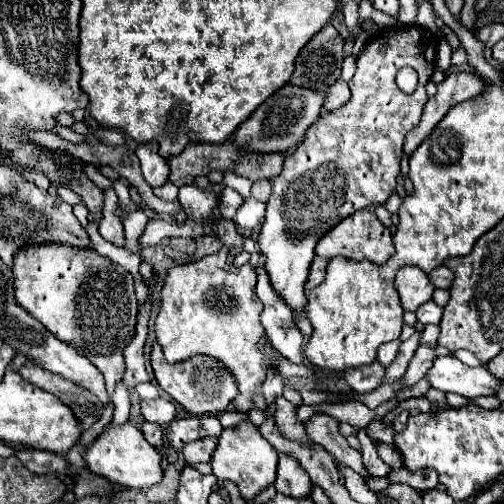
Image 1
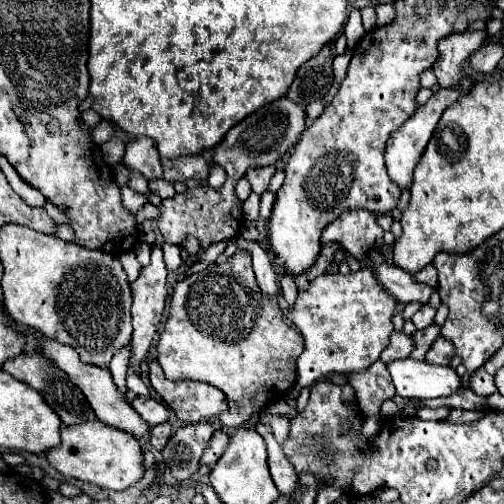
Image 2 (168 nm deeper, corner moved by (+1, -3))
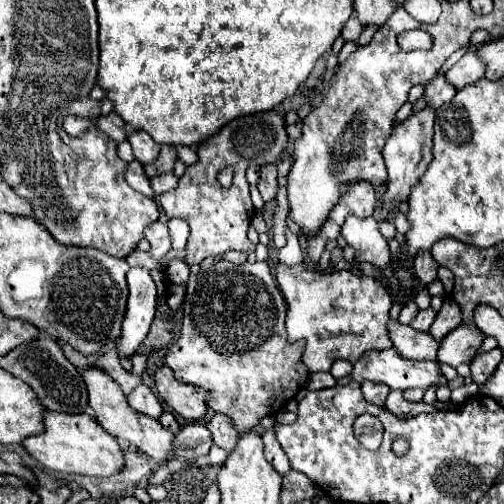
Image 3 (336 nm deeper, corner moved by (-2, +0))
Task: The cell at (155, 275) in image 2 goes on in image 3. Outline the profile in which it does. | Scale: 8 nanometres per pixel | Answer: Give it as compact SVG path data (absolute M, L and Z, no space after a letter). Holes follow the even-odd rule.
M157 220L153 222L151 226L145 228L145 238L147 242L151 244L151 250L149 254L153 256L153 260L161 262L167 252L171 250L171 242L169 242L169 230L167 230L167 224L163 220Z

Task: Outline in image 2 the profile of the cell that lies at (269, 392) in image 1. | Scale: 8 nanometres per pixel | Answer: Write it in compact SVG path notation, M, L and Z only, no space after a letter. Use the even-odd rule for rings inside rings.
M256 425L256 431L264 437L266 447L268 447L268 467L270 467L270 475L278 487L280 493L292 493L296 489L298 483L298 475L292 467L292 463L286 459L282 447L276 443L272 427L268 425Z

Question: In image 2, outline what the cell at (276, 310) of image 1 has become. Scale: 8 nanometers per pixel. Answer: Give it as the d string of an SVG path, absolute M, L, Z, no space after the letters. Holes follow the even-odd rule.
M248 241L248 251L252 255L252 265L254 265L254 273L258 279L260 289L264 289L262 293L268 297L278 297L278 279L276 279L276 271L272 267L272 261L268 257L268 251L258 243L258 241Z

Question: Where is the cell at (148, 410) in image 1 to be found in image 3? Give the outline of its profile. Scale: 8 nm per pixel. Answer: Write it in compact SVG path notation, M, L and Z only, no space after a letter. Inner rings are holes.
M139 384L129 396L129 406L141 414L147 414L151 418L159 418L163 414L163 406L161 402L157 400L157 396L145 386L145 384Z

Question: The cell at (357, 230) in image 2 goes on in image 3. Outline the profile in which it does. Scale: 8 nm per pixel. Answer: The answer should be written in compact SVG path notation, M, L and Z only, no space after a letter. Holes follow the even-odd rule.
M357 182L351 186L351 192L345 192L341 200L335 204L335 208L331 208L329 218L341 226L349 214L357 218L373 216L375 204L377 204L377 198L375 198L375 190L371 188L371 184Z

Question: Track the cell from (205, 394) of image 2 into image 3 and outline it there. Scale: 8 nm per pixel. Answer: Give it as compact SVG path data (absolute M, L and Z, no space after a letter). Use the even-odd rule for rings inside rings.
M161 366L155 372L155 386L159 396L177 412L181 414L185 420L191 422L199 422L205 412L207 412L207 398L209 392L199 388L199 386L191 386L191 384L179 384L171 372L171 368Z

